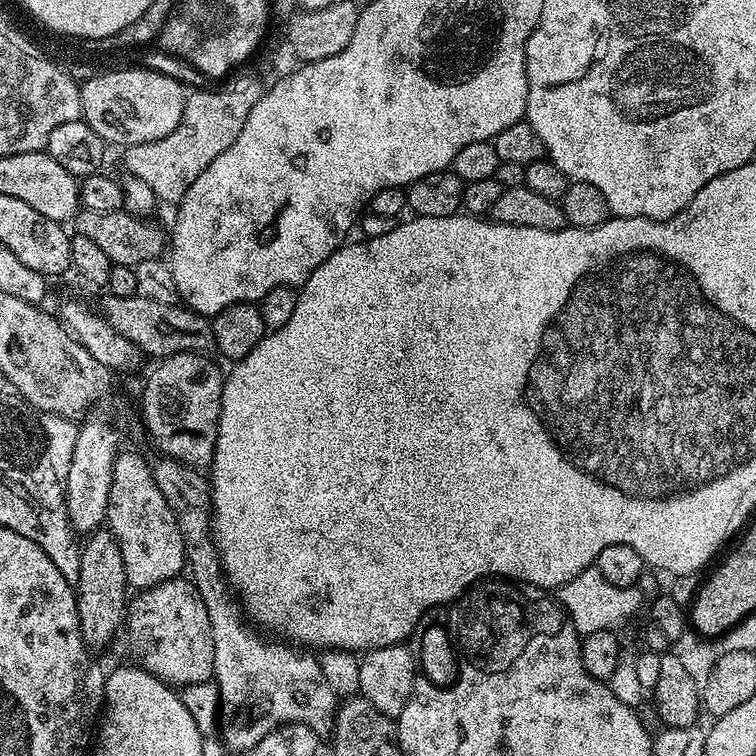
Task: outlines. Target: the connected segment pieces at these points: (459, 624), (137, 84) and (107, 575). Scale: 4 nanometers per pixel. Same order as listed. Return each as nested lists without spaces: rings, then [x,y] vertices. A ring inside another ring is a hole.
[[[492,582],[485,590],[484,596],[472,594],[457,596],[447,609],[448,622],[446,629],[455,645],[459,657],[459,672],[484,672],[484,676],[504,676],[504,672],[512,672],[512,664],[520,664],[520,656],[528,652],[528,644],[532,640],[544,640],[544,636],[556,636],[552,632],[552,602],[547,591],[540,590],[519,582]],[[528,608],[538,608],[532,612],[532,620],[524,620],[528,616]]]
[[[126,66],[118,75],[118,90],[124,96],[122,100],[114,100],[114,108],[122,108],[132,116],[132,124],[124,126],[128,134],[118,134],[122,138],[122,146],[154,142],[158,138],[166,138],[182,122],[184,117],[185,85],[168,77],[164,73],[148,68],[132,68]]]
[[[97,530],[80,544],[78,578],[74,582],[76,609],[80,619],[82,638],[89,649],[104,648],[116,631],[121,631],[130,603],[130,585],[126,578],[126,566],[118,542],[107,530]]]

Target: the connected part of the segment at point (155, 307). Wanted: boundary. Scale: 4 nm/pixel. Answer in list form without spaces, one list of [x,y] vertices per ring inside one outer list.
[[[105,295],[103,299],[98,305],[100,315],[114,326],[114,330],[118,330],[118,334],[122,334],[122,338],[134,342],[145,357],[163,358],[183,352],[208,354],[216,347],[209,317],[201,316],[187,306],[163,304],[137,295],[130,298]]]

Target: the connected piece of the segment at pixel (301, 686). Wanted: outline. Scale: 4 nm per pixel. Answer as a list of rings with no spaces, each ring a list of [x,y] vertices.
[[[156,458],[156,460],[153,459],[151,461],[151,465],[152,477],[158,486],[158,490],[162,490],[162,498],[166,498],[166,502],[170,506],[170,510],[176,514],[176,521],[180,527],[182,538],[184,539],[184,558],[185,561],[187,561],[187,563],[190,565],[190,572],[192,568],[190,579],[192,583],[196,585],[196,589],[199,590],[202,602],[206,602],[206,614],[210,614],[210,634],[214,638],[214,670],[212,671],[212,675],[214,677],[216,689],[218,689],[220,692],[220,712],[222,713],[222,728],[224,724],[225,746],[228,747],[230,751],[240,752],[240,754],[247,754],[247,752],[249,752],[249,750],[254,746],[258,746],[258,742],[260,741],[262,735],[262,729],[260,729],[260,712],[264,712],[265,729],[272,730],[277,726],[284,726],[280,724],[286,723],[285,725],[287,725],[289,722],[291,722],[292,724],[305,724],[306,726],[310,726],[310,729],[314,730],[314,732],[321,736],[321,738],[331,737],[332,728],[336,724],[338,697],[334,694],[334,690],[330,690],[330,685],[327,684],[326,678],[320,669],[319,659],[317,659],[315,655],[309,654],[307,651],[293,646],[291,643],[279,642],[280,644],[271,644],[270,641],[263,640],[263,638],[260,636],[255,636],[255,634],[251,632],[253,629],[250,627],[249,621],[242,615],[241,609],[238,607],[237,601],[234,599],[233,593],[230,591],[230,585],[224,575],[224,569],[220,563],[220,555],[216,551],[216,547],[212,543],[212,538],[210,535],[209,521],[211,521],[212,518],[212,486],[209,477],[205,475],[203,471],[192,468],[189,464],[180,464],[176,460],[169,460],[167,458]]]

